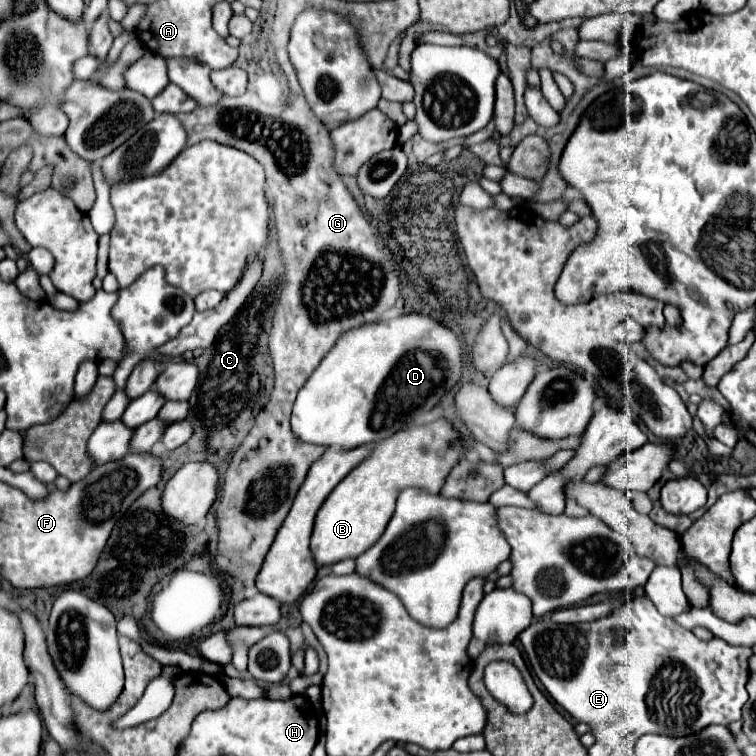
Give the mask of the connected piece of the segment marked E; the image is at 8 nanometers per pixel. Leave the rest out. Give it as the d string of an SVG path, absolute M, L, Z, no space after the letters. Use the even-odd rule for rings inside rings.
M641 596L641 598L635 598L635 600L629 600L629 602L627 602L627 604L623 604L623 606L621 606L621 608L617 608L617 610L613 610L613 612L611 612L611 614L609 614L609 616L605 616L605 618L599 618L599 620L593 620L593 622L585 622L585 624L555 624L555 622L551 622L551 618L547 618L547 616L545 616L545 618L541 618L541 620L535 620L535 622L533 622L533 624L531 624L531 626L529 626L529 628L527 628L527 630L523 630L523 632L521 632L521 634L519 634L519 640L521 640L521 644L523 644L523 648L525 648L525 652L527 652L527 656L529 656L529 662L531 662L531 668L533 668L533 672L535 672L535 674L537 674L537 678L539 678L539 680L541 680L541 684L543 684L543 686L545 686L545 688L547 688L547 692L549 692L549 694L551 694L551 696L553 696L553 700L555 700L555 702L557 702L557 704L559 704L559 706L563 706L563 708L565 708L565 710L567 710L567 712L569 712L569 714L571 714L571 716L573 716L573 718L575 718L575 720L577 720L577 722L585 722L585 724L589 724L589 726L591 726L591 732L593 732L593 734L595 734L595 738L597 738L597 740L601 740L601 742L605 742L605 744L607 744L607 746L609 746L609 748L617 748L617 746L627 746L627 748L635 748L635 744L637 744L637 740L639 740L639 738L641 738L641 736L643 736L643 734L667 734L667 736L689 736L689 734L693 734L693 732L699 732L699 730L703 730L703 728L705 728L705 726L709 726L709 724L723 724L723 726L729 726L729 724L731 724L731 722L735 722L735 720L739 720L739 718L741 718L741 708L743 708L743 704L745 704L745 702L747 702L747 696L749 696L749 694L747 694L747 690L745 690L745 684L747 684L747 678L749 678L749 664L747 664L747 662L749 662L749 658L751 658L751 656L753 656L753 650L751 650L751 648L741 648L741 646L731 646L731 644L727 644L727 642L723 642L723 640L721 640L721 638L713 638L713 640L709 640L709 642L703 642L703 640L699 640L699 638L697 638L697 636L695 636L695 634L693 634L693 632L691 632L691 630L687 630L687 628L683 628L683 626L679 626L679 624L677 624L677 622L675 622L675 620L673 620L673 618L667 618L667 616L661 616L661 614L659 614L659 612L657 612L657 608L655 608L655 604L653 604L653 602L651 602L651 600L649 600L649 598L647 598L647 596ZM659 684L667 684L667 688L663 688L663 694L661 694L661 696L659 696Z

